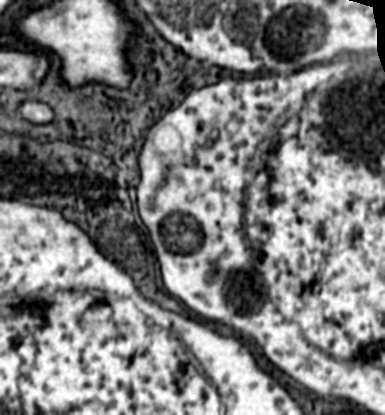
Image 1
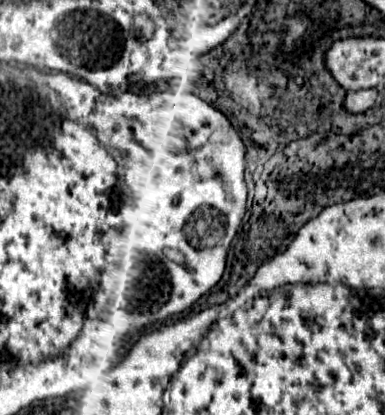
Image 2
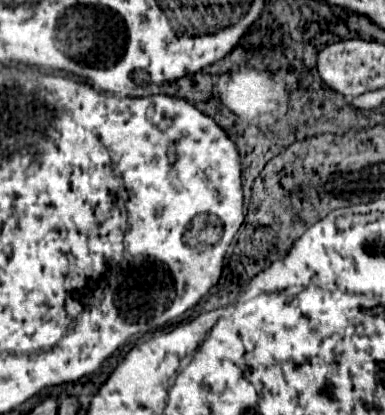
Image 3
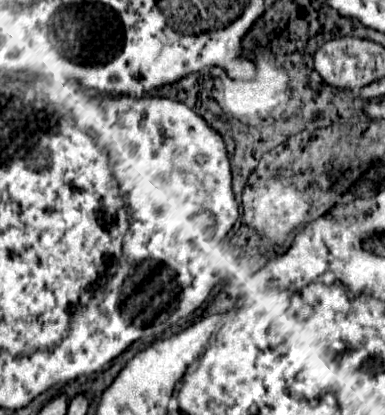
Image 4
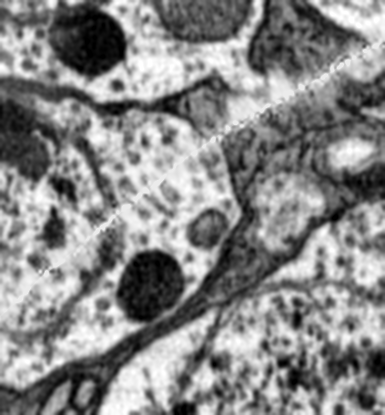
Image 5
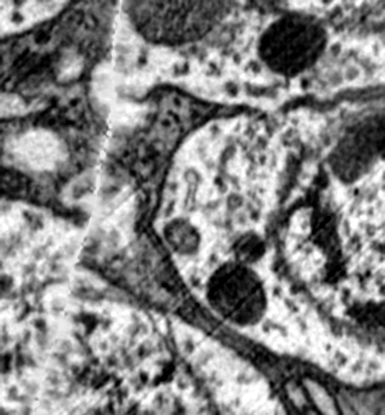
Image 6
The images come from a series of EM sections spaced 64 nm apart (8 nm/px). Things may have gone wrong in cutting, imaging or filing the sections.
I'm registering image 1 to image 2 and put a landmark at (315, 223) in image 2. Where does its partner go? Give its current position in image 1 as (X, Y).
(71, 229)

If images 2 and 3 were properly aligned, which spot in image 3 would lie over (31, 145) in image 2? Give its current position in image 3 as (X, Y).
(33, 139)

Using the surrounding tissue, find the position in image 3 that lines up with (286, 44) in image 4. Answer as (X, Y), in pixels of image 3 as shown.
(290, 48)

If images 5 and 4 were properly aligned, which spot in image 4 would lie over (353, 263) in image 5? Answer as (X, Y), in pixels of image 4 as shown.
(345, 262)

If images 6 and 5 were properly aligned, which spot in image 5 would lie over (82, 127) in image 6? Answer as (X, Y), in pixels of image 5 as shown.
(307, 129)

